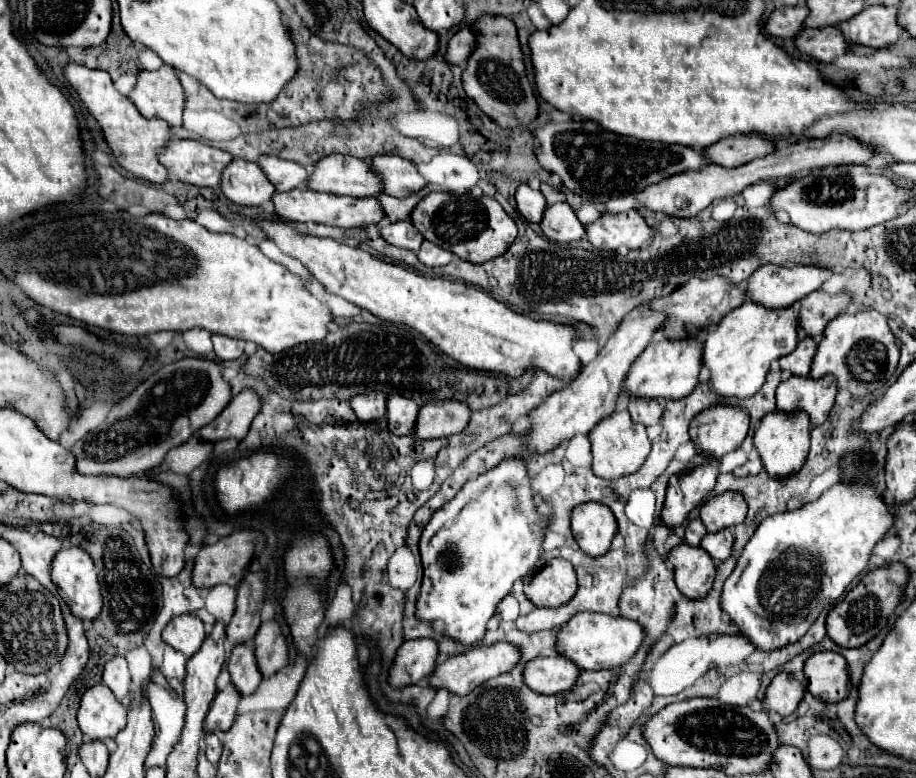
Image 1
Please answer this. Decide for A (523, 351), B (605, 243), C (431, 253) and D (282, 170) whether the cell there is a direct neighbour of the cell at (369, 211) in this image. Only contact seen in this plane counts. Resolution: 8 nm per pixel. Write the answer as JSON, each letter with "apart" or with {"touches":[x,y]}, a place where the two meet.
{"A":{"touches":[283,219]},"B":"apart","C":"apart","D":{"touches":[291,189]}}

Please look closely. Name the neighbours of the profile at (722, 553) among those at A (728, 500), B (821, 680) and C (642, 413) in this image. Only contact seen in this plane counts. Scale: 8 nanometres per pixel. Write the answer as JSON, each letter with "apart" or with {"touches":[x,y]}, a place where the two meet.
{"A":{"touches":[719,530]},"B":"apart","C":"apart"}

